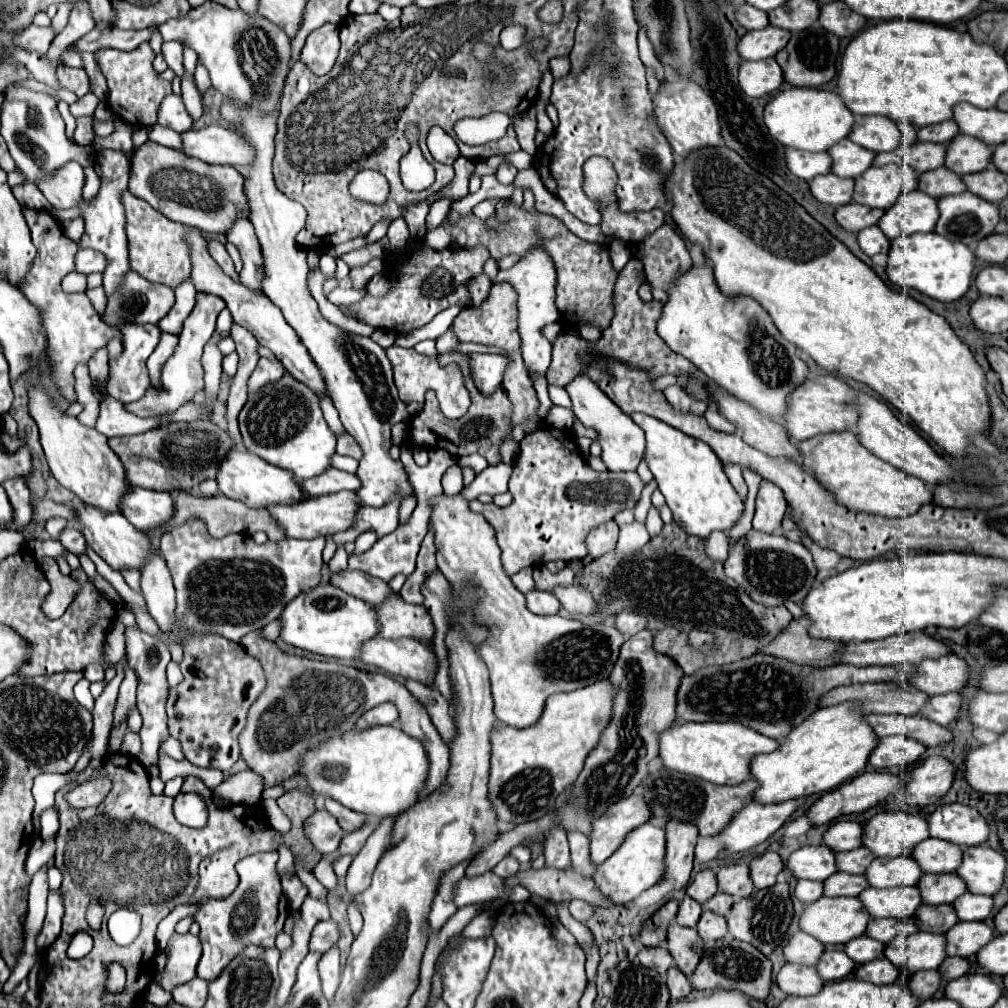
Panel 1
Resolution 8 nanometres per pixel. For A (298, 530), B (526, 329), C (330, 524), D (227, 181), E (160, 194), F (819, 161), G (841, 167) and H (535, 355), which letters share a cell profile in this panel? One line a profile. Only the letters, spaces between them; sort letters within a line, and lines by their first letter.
A C
B H
D E
F
G

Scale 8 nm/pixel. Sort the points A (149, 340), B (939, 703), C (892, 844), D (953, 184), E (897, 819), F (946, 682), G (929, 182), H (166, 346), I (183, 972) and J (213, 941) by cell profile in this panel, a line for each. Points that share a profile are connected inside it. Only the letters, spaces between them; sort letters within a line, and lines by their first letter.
A
B
C E
D G
F
H
I
J

